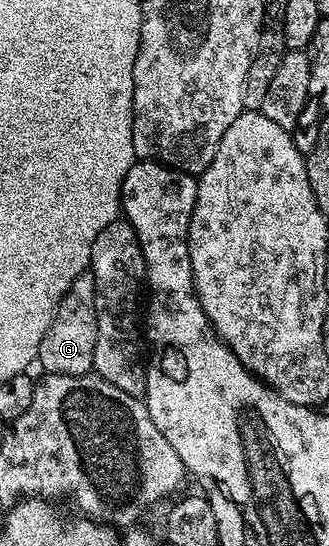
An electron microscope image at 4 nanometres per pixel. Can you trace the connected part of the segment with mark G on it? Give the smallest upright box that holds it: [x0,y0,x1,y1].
[37,272,98,376]

